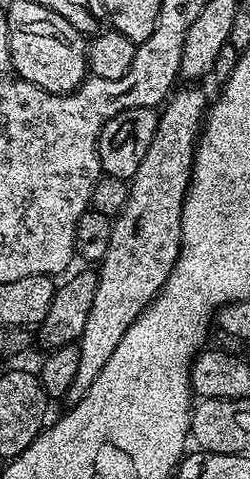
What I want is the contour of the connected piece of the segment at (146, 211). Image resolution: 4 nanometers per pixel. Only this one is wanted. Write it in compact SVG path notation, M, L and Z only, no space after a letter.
M187 87L191 89L176 88L171 96L167 98L159 113L159 122L157 123L157 135L153 135L153 143L149 143L149 151L145 151L145 159L141 159L141 167L137 167L135 174L131 176L129 182L129 192L125 207L119 212L118 217L111 222L111 235L109 237L108 250L98 266L99 282L97 283L97 295L93 295L93 307L89 311L89 319L85 322L85 331L79 336L77 342L79 346L79 354L81 355L81 364L77 367L77 376L73 379L73 383L69 387L65 401L68 406L76 405L81 399L85 399L85 395L89 391L89 387L93 387L93 379L97 379L97 375L101 375L101 367L105 367L105 363L109 363L109 355L113 355L113 351L117 351L117 343L121 343L121 339L125 335L125 331L132 323L143 314L143 310L155 300L155 297L163 290L163 284L169 279L169 275L173 271L173 267L179 258L179 248L183 246L183 236L181 235L181 211L183 210L183 196L187 193L187 188L191 185L191 168L195 162L195 147L199 143L199 134L203 131L203 122L209 108L209 97L206 97L201 90L195 89L199 87Z

